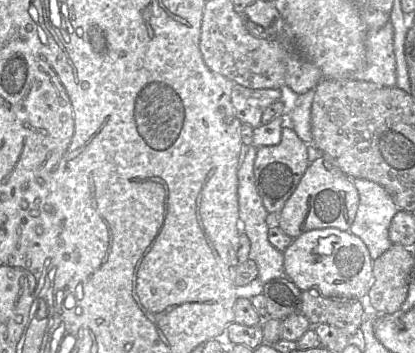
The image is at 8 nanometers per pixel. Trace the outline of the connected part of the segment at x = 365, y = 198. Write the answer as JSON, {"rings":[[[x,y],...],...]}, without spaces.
{"rings":[[[352,179],[359,195],[358,207],[349,232],[359,237],[375,260],[391,245],[388,229],[398,211],[389,193],[366,179]]]}

